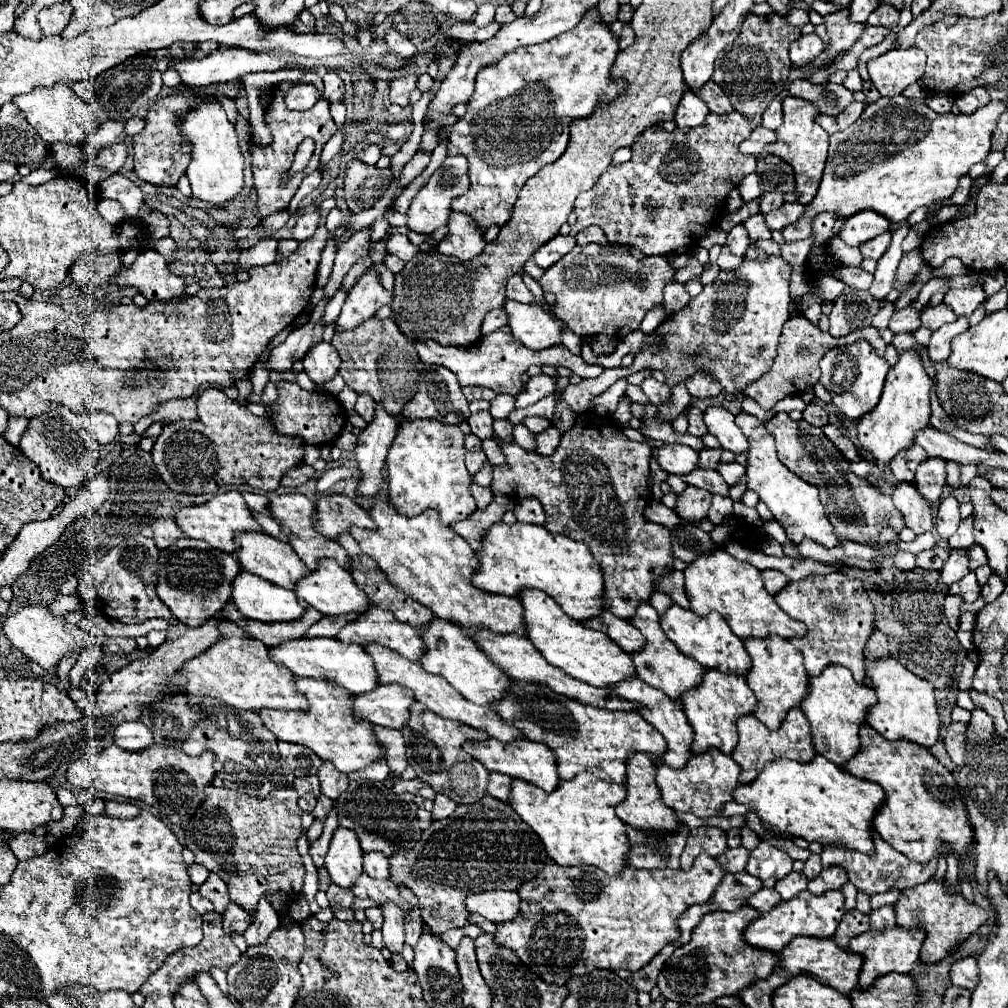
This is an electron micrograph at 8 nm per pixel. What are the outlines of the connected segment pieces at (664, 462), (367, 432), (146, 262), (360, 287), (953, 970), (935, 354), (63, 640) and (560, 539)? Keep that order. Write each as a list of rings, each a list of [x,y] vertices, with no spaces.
[[[662,446],[658,448],[658,462],[662,470],[670,474],[690,474],[690,470],[698,468],[698,452],[690,450],[690,446]]]
[[[376,402],[374,418],[368,422],[368,426],[358,436],[356,446],[356,460],[364,474],[364,478],[358,482],[358,494],[362,496],[378,496],[382,488],[382,466],[388,454],[390,444],[394,442],[398,430],[398,420],[392,414],[386,414],[386,408],[382,402]]]
[[[144,250],[134,260],[130,268],[122,268],[120,274],[110,278],[114,284],[136,286],[148,302],[180,302],[188,298],[186,294],[186,280],[176,276],[164,264],[164,256],[156,250]]]
[[[368,268],[350,288],[348,298],[338,316],[336,328],[340,330],[356,328],[358,324],[374,316],[380,306],[390,302],[392,302],[392,294],[380,284],[380,274],[374,268]]]
[[[964,956],[956,962],[950,964],[950,982],[956,986],[964,986],[964,988],[974,988],[978,982],[978,966],[976,966],[976,958],[974,956]]]
[[[958,316],[956,322],[940,326],[936,332],[932,332],[930,344],[926,346],[930,360],[934,360],[934,362],[946,360],[950,356],[950,342],[952,342],[952,338],[956,334],[960,334],[962,330],[966,330],[966,328],[968,328],[968,316]]]
[[[24,606],[18,612],[10,614],[4,622],[4,634],[8,636],[14,648],[18,648],[24,656],[34,660],[44,670],[54,668],[76,644],[84,648],[94,644],[94,638],[86,630],[80,630],[78,626],[68,624],[64,616],[54,616],[48,606]]]
[[[498,522],[490,526],[490,530],[486,530],[486,534],[482,536],[482,548],[476,552],[476,558],[480,566],[472,574],[472,582],[484,592],[518,596],[524,588],[538,588],[552,596],[558,602],[558,606],[576,620],[590,620],[594,616],[600,616],[602,612],[600,598],[604,594],[604,580],[600,574],[600,566],[592,558],[584,542],[576,542],[566,534],[550,534],[544,526],[534,526],[526,522],[514,522],[512,526],[506,522]]]

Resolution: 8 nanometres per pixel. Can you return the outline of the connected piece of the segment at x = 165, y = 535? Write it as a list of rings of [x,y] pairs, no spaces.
[[[154,518],[150,522],[150,528],[154,532],[154,542],[158,548],[168,548],[174,540],[184,536],[172,518]]]

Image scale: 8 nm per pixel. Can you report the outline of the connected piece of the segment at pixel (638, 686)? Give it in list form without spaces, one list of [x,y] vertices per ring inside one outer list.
[[[626,678],[626,682],[618,682],[618,686],[606,686],[608,690],[616,692],[622,700],[628,700],[628,702],[634,702],[638,708],[636,712],[648,720],[664,738],[666,738],[666,756],[664,756],[664,762],[670,766],[670,768],[680,768],[686,764],[686,760],[690,758],[690,744],[692,744],[692,730],[690,730],[690,724],[686,722],[686,714],[682,712],[682,708],[672,702],[672,698],[666,698],[666,694],[662,694],[662,690],[654,688],[654,686],[646,686],[646,682],[642,682],[640,678]]]

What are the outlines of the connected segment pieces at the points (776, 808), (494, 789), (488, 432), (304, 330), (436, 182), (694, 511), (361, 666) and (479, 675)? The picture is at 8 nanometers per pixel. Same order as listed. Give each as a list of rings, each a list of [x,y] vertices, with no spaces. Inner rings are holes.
[[[816,754],[806,764],[788,758],[766,762],[754,782],[736,786],[734,802],[750,806],[752,812],[774,826],[780,834],[800,836],[824,846],[844,844],[852,850],[870,854],[874,850],[870,822],[876,814],[874,810],[878,810],[884,802],[884,790],[876,782],[860,780],[838,768],[828,758]]]
[[[490,772],[490,784],[488,784],[488,794],[494,798],[500,798],[502,802],[508,802],[508,790],[510,790],[510,776],[500,774],[500,772]]]
[[[476,412],[476,414],[472,414],[472,416],[468,418],[468,424],[470,424],[472,432],[474,432],[478,438],[482,438],[482,440],[492,438],[492,434],[494,434],[492,422],[494,422],[494,420],[492,420],[490,412]]]
[[[308,320],[300,328],[292,330],[290,336],[286,338],[286,342],[272,348],[268,368],[270,370],[290,370],[294,360],[304,358],[304,354],[312,346],[312,342],[314,342],[314,322]]]
[[[448,156],[442,166],[432,174],[432,178],[428,180],[428,184],[424,188],[420,188],[420,192],[412,198],[410,210],[408,210],[408,228],[418,232],[418,234],[432,234],[434,230],[438,230],[440,226],[444,226],[452,214],[450,204],[454,198],[466,194],[466,190],[470,188],[470,178],[468,178],[468,162],[464,156]]]
[[[686,486],[682,494],[676,498],[676,514],[686,520],[700,520],[706,518],[706,512],[710,508],[712,494],[708,490],[698,490],[696,486]]]
[[[294,638],[292,642],[282,642],[282,646],[268,648],[268,654],[274,662],[286,666],[294,676],[334,680],[352,694],[368,692],[378,684],[374,664],[360,644],[342,644],[334,638]]]
[[[434,618],[426,626],[420,626],[418,632],[426,646],[420,660],[422,668],[426,668],[430,674],[442,676],[466,700],[470,700],[472,704],[490,704],[506,694],[510,678],[490,658],[486,658],[486,654],[482,654],[482,650],[468,638],[468,634],[458,630],[458,626],[442,618]]]

